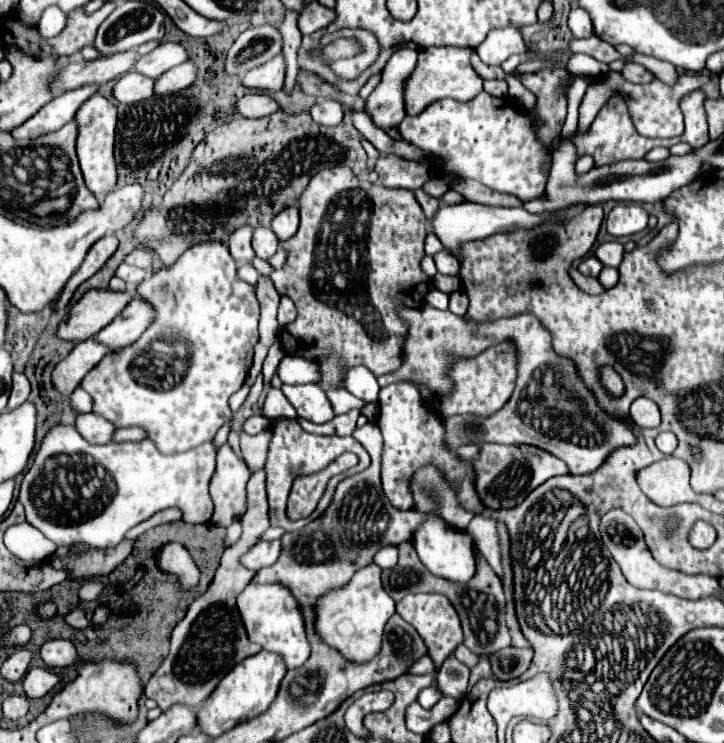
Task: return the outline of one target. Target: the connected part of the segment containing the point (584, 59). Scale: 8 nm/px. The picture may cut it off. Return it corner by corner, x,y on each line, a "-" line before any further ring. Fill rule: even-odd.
575,54
571,60
569,60
569,66
567,66
573,74
577,76
584,75
604,75
609,72
607,64
596,61
595,58
587,56
587,54

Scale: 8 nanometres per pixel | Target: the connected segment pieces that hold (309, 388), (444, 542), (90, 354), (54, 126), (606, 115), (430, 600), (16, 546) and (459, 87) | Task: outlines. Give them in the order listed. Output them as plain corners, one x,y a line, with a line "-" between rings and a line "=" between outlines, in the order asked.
317,384
283,386
281,390
287,396
287,400
295,406
299,418
305,418
315,424
325,424
333,418
331,404
329,404
325,392
=
431,512
431,516
427,522
423,522
413,538
413,546
421,558
421,562
435,574
453,582
469,582
469,578
473,578
475,574
475,552
473,552
473,540
469,536
465,536
465,532
449,528
447,524
439,522
439,514
=
89,338
87,342
77,344
69,356
65,356
51,374
53,386
57,392
61,392
63,396
73,394
73,390
79,386
79,382
83,380
83,376
107,354
109,350
105,350
105,346
97,344
93,338
=
81,86
81,88
75,88
75,90
65,92
65,94
55,96
53,102
43,106
35,116
31,116
27,122
23,122
15,130
11,130
13,138
33,140
33,138
39,138
43,134
59,130
69,120
73,120
77,106
81,106
81,102
85,102
85,98
93,96
97,92
97,88
99,86
=
613,96
611,100
607,100
603,104
601,112
597,114
597,118
589,126
589,130
585,130
585,134
583,132
579,134
579,130
575,130
565,140
569,140
575,146
577,158
585,156
585,154
593,156
595,166
607,166
607,164
621,162
621,160
627,160
627,158
639,160
639,158
643,158
655,146
671,146
671,138
669,140
659,140
659,138
645,138
645,136
641,136
635,130
635,124
633,124
633,120
629,116
627,104
619,96
=
410,593
406,594
396,603
396,612
401,614
403,620
407,620
419,636
425,640
427,654
431,656
435,664
435,674
443,664
443,653
454,653
463,641
463,631
459,616
453,605
445,596
439,593
=
29,522
13,524
5,532
5,546
21,560
47,560
57,546
=
433,46
419,50
417,68
405,80
405,112
407,116
417,116
425,106
441,98
453,98
457,102
467,102
483,90
483,80
469,64
471,50
457,46

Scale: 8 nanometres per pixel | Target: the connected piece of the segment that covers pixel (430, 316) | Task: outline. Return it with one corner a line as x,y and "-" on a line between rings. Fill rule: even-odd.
429,304
421,310
401,308
399,314
411,326
409,338
405,342
403,364
397,372
379,376
379,386
411,382
417,388
427,384
437,396
443,392
449,394
449,390
453,390
451,380
447,378
449,364
455,364
459,358
479,356
491,344
511,342
515,346
517,380
509,402
489,418
479,418
475,414
443,418
445,438
453,438
455,442
465,444
497,442
507,446
537,446
537,440
541,446
543,440
543,450
563,460
569,466
569,474
593,472
597,466
601,466
611,450
635,442
627,422
607,416
595,404
593,394
575,380
573,362
555,356
551,348
551,334
541,326
541,322
537,322
537,318
531,318
531,314
519,314
487,324
467,324
461,316
455,316
449,310
437,310

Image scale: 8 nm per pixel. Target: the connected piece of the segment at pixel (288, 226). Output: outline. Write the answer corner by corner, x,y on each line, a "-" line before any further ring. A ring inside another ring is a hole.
287,206
283,208
271,222
271,230
277,234
281,242
289,240
299,228
299,208
297,206

